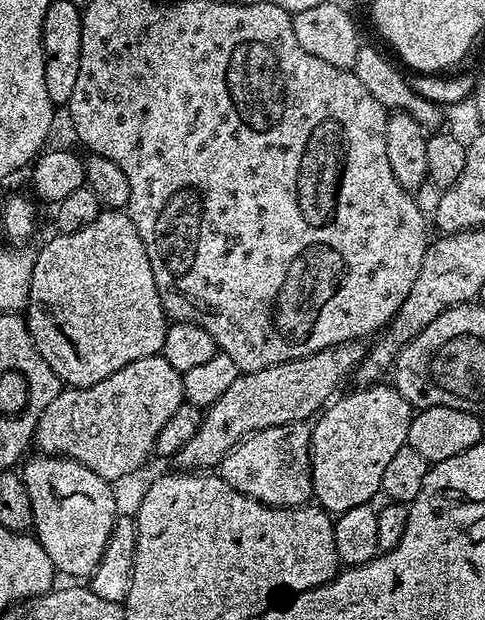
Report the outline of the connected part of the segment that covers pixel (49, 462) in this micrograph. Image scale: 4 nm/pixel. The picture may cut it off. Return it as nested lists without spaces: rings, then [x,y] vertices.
[[[45,454],[32,456],[21,465],[20,475],[28,490],[28,498],[32,502],[33,535],[38,537],[40,546],[44,546],[48,558],[52,558],[55,569],[61,575],[63,572],[66,576],[88,578],[96,570],[96,566],[100,566],[100,558],[104,558],[104,546],[108,546],[112,526],[118,521],[120,515],[118,500],[114,497],[113,490],[110,489],[113,488],[111,481],[100,478],[100,474],[88,470],[88,466],[70,460],[67,456]]]

